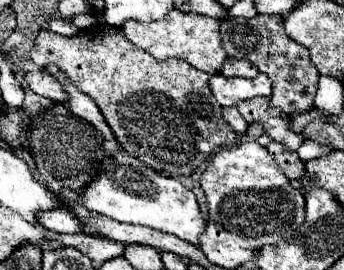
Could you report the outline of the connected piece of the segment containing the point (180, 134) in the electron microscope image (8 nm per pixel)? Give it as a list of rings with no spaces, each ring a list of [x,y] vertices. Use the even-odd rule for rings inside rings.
[[[96,22],[92,24],[92,28],[80,30],[76,36],[62,36],[52,30],[40,30],[30,50],[30,58],[38,66],[60,66],[72,80],[72,84],[96,102],[96,106],[106,118],[106,124],[112,126],[112,134],[122,146],[122,150],[156,172],[166,172],[170,176],[190,176],[200,170],[216,150],[234,146],[238,138],[244,136],[234,132],[224,122],[222,108],[208,88],[210,74],[200,72],[178,58],[156,60],[142,48],[136,48],[124,36],[122,28],[112,28]]]

